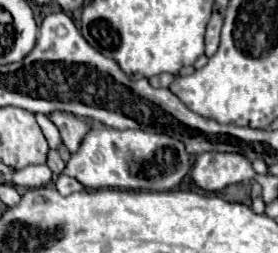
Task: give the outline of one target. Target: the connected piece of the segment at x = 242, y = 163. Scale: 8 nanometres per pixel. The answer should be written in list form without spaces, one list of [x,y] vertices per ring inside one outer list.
[[[202,153],[194,159],[192,181],[210,193],[254,177],[252,163],[240,153]]]

